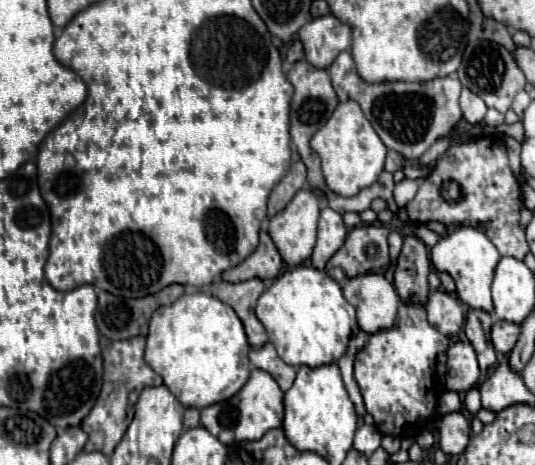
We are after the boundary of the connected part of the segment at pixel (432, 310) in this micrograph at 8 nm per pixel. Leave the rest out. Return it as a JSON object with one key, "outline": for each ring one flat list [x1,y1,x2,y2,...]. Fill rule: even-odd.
{"outline":[[435,290,429,294,425,308,427,308,429,324,433,324,433,328,437,328,445,336,455,336,463,326,465,314,461,302,453,294]]}

